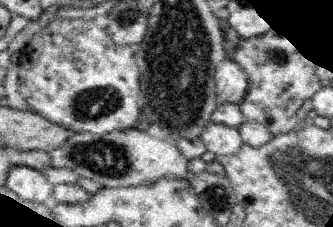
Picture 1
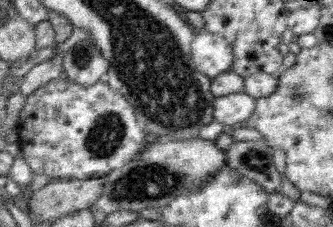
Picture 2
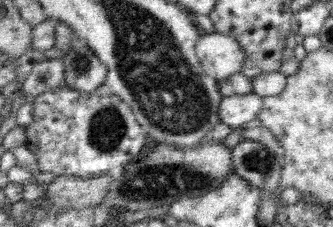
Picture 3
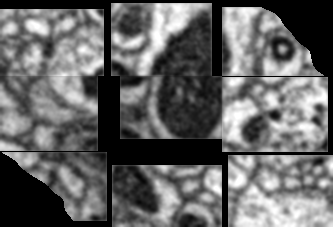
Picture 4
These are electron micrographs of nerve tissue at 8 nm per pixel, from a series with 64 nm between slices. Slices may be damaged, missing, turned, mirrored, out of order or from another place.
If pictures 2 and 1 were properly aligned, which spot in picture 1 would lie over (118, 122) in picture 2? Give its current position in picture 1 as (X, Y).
(121, 95)

